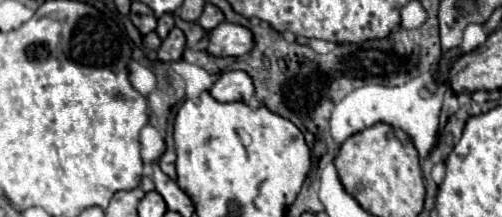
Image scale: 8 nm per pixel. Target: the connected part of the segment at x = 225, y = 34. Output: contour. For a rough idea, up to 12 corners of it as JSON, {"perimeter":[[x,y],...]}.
{"perimeter":[[221,22],[207,34],[205,52],[241,56],[253,48],[247,28]]}

